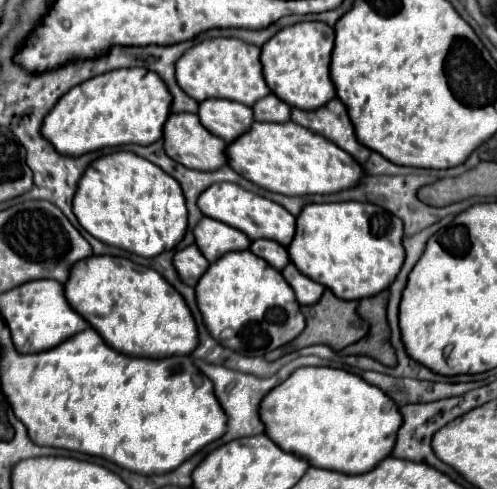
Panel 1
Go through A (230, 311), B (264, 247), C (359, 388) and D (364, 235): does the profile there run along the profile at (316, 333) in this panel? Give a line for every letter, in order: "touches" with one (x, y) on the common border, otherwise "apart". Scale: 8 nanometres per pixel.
A: touches (303, 328)
B: apart
C: apart
D: touches (340, 297)

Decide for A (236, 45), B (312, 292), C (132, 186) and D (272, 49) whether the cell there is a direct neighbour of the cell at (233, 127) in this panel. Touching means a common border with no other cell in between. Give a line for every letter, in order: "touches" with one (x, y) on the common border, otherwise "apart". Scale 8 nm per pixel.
A: touches (227, 99)
B: apart
C: apart
D: apart

